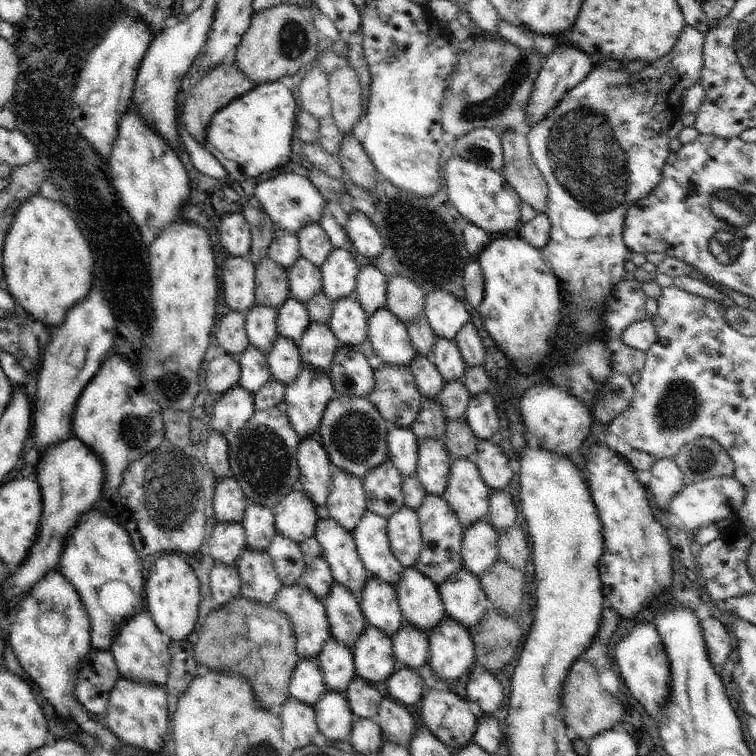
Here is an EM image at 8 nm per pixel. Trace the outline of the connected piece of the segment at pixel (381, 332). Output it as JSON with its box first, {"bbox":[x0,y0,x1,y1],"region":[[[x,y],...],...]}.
{"bbox":[367,306,416,366],"region":[[[386,306],[369,317],[367,340],[372,343],[374,352],[385,364],[409,366],[416,356],[407,325]]]}

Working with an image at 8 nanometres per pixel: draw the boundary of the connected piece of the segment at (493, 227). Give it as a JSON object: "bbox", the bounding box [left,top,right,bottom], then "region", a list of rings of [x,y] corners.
{"bbox":[444,154,521,237],"region":[[[454,154],[447,160],[444,174],[446,192],[465,219],[493,237],[517,233],[521,217],[521,198],[501,173]]]}

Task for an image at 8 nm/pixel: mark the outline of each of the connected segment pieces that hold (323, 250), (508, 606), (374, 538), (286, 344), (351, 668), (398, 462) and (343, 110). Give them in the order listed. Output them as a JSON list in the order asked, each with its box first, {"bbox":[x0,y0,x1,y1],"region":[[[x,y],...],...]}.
[{"bbox":[297,223,334,268],"region":[[[320,223],[308,224],[297,234],[299,240],[299,253],[304,258],[308,258],[312,264],[318,268],[324,264],[328,254],[334,250],[328,234],[324,232]]]},{"bbox":[479,558,524,616],"region":[[[498,558],[494,566],[479,579],[482,590],[492,601],[494,608],[504,616],[514,616],[524,594],[524,572]]]},{"bbox":[352,510,405,585],"region":[[[366,510],[352,532],[366,570],[374,578],[395,585],[405,568],[394,558],[388,540],[387,519]]]},{"bbox":[267,335,303,384],"region":[[[279,335],[274,346],[267,353],[267,361],[272,376],[282,384],[292,384],[303,368],[298,342]]]},{"bbox":[317,636,357,693],"region":[[[330,636],[317,657],[327,688],[344,693],[357,676],[353,646],[340,644]]]},{"bbox":[386,425,418,477],"region":[[[392,425],[386,434],[387,459],[404,477],[416,475],[418,468],[418,438],[411,427]]]},{"bbox":[329,64,364,134],"region":[[[350,64],[334,70],[329,76],[331,114],[341,132],[353,134],[353,128],[364,117],[358,73]]]}]

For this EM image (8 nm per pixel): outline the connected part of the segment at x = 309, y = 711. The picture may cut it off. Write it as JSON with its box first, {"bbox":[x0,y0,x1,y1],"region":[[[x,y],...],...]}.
{"bbox":[278,696,318,750],"region":[[[288,696],[288,700],[278,709],[282,722],[282,736],[295,750],[312,743],[314,734],[318,732],[315,710],[310,704]]]}

